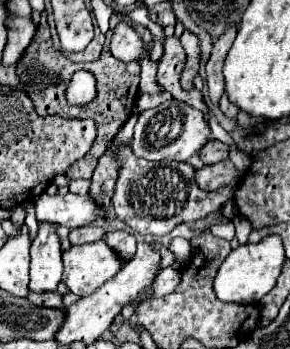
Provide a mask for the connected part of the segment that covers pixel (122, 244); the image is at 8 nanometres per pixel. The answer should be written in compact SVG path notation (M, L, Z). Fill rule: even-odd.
M117 230L117 232L105 234L103 240L107 242L107 246L109 246L111 250L115 250L115 254L119 254L121 260L127 262L127 260L133 258L133 254L135 254L135 238L133 238L131 234Z

